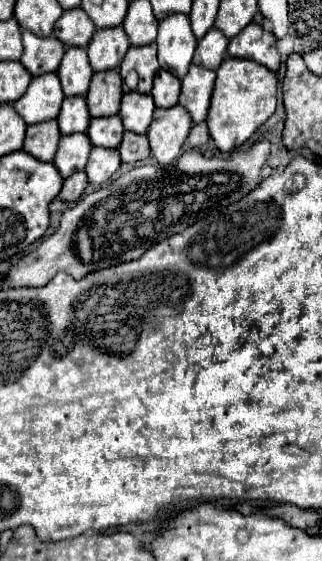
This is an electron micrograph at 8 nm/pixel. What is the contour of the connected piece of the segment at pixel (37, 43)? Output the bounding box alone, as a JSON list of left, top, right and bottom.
[20,30,64,76]

